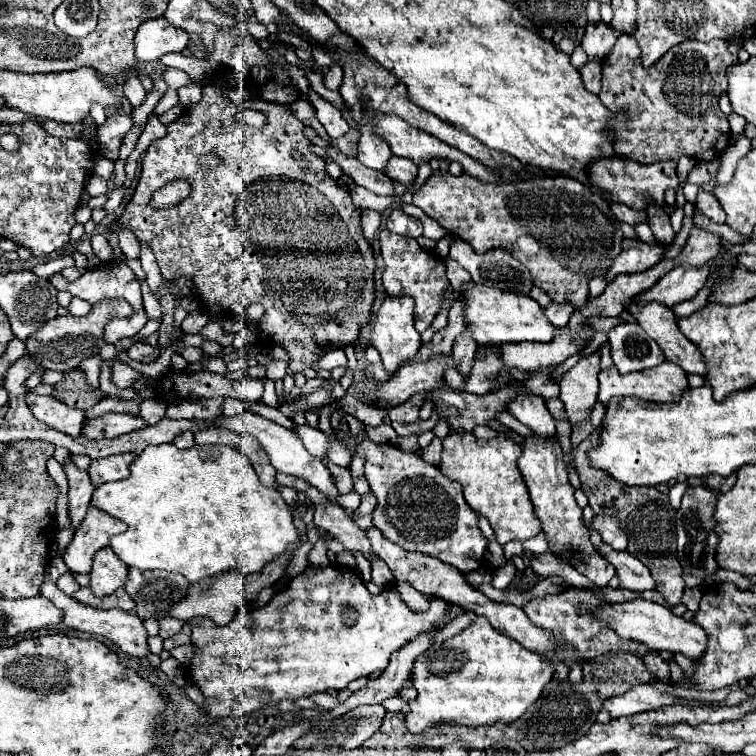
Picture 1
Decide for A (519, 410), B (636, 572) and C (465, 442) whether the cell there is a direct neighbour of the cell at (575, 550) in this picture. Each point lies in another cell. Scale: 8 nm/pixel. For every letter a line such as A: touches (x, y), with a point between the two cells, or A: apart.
A: touches (544, 436)
B: touches (608, 560)
C: touches (528, 489)

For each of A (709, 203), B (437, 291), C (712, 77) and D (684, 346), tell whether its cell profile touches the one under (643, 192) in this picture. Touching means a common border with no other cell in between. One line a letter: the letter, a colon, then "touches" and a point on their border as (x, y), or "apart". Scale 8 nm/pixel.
A: apart
B: apart
C: touches (646, 163)
D: apart

